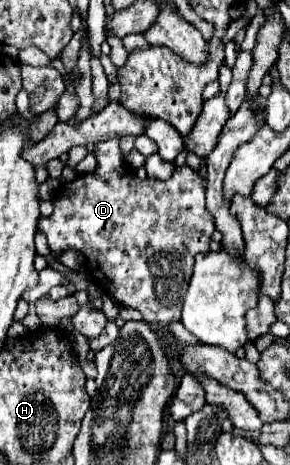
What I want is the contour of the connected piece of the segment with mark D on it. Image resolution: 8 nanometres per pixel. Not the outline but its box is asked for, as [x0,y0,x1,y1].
[40,139,214,327]

